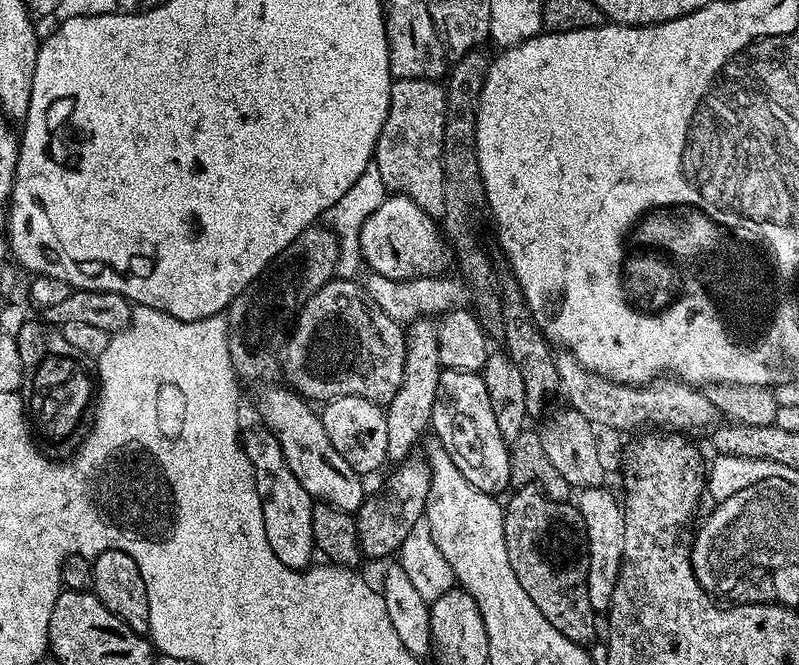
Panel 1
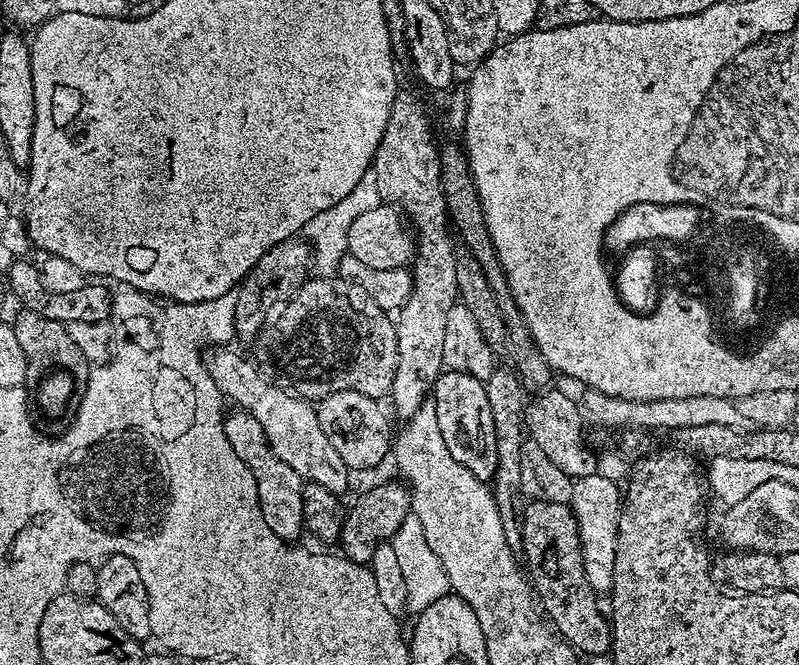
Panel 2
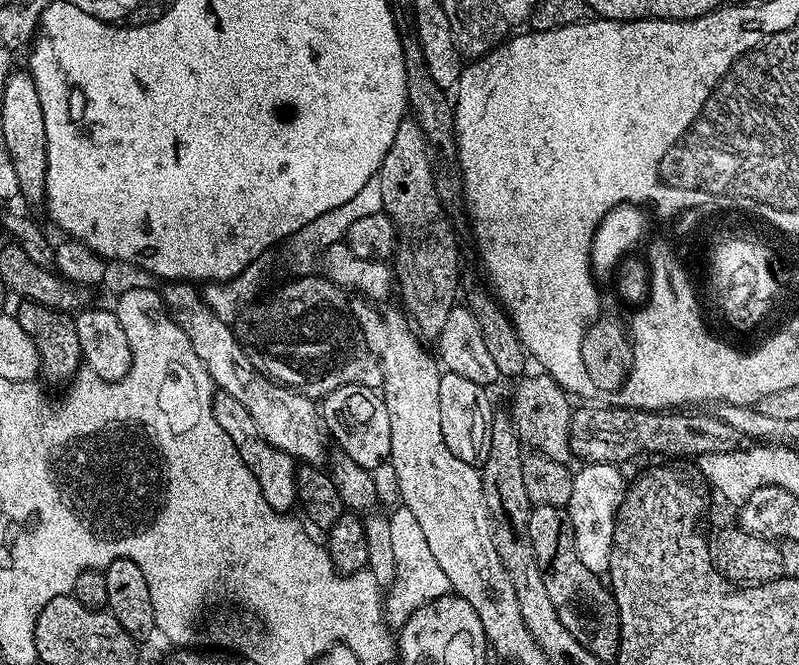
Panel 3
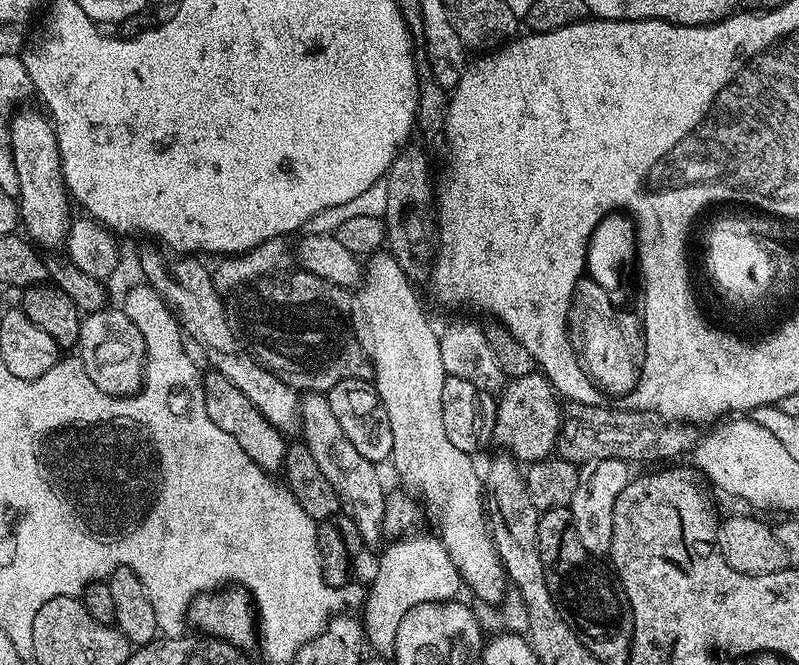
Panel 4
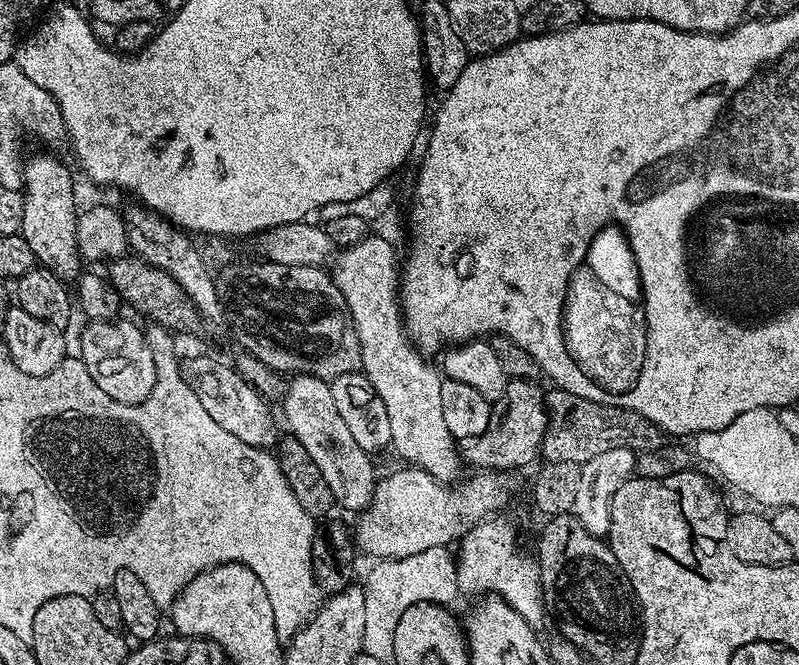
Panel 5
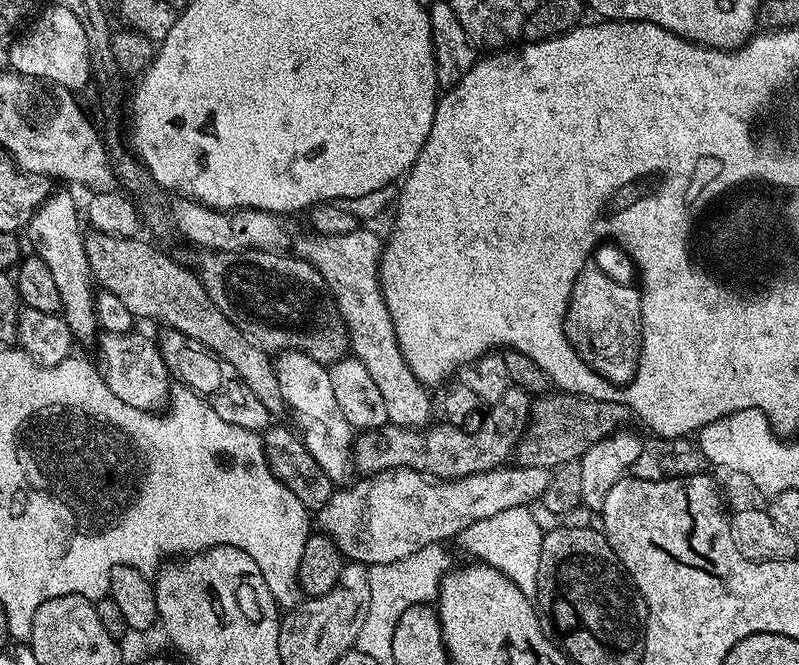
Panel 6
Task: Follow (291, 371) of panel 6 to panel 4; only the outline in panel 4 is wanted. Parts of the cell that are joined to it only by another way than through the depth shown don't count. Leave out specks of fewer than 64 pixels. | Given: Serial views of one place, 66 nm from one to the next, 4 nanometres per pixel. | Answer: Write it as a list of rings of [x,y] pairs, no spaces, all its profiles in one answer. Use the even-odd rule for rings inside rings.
[[[305,393],[300,403],[300,432],[303,443],[310,450],[314,462],[322,470],[322,475],[334,486],[334,494],[338,494],[340,512],[348,516],[358,526],[358,534],[370,549],[381,547],[380,539],[386,536],[384,530],[384,505],[386,503],[386,491],[380,481],[380,468],[371,464],[366,458],[362,458],[355,447],[351,445],[350,438],[342,431],[338,418],[334,418],[334,412],[330,408],[329,400],[325,393]]]

